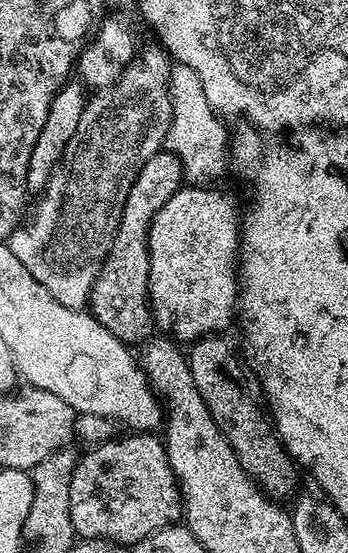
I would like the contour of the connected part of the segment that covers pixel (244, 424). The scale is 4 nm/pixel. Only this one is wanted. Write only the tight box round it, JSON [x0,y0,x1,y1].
[188,335,299,498]

